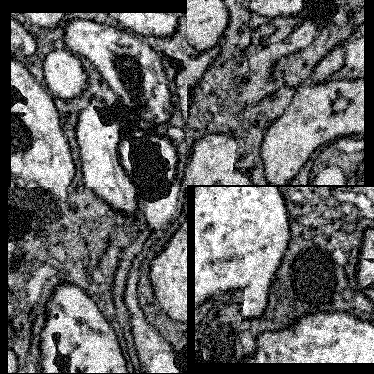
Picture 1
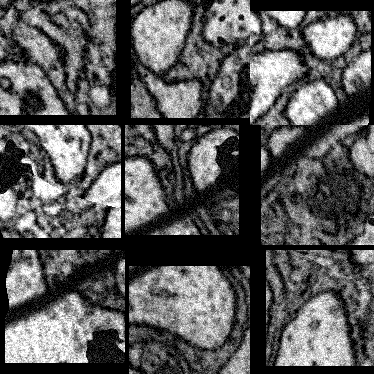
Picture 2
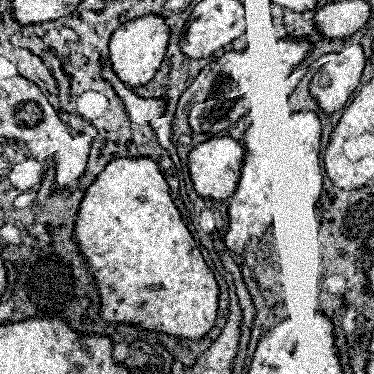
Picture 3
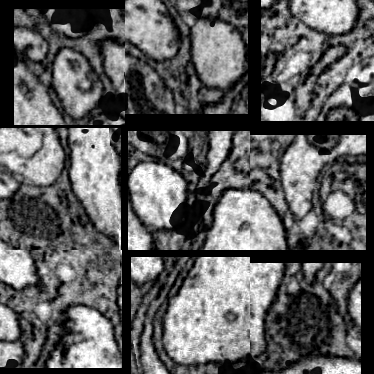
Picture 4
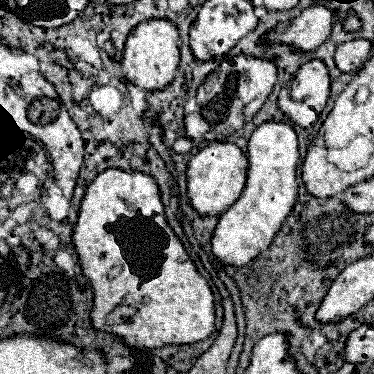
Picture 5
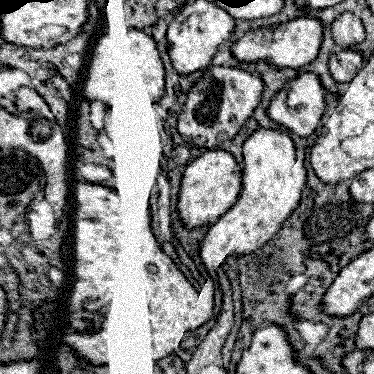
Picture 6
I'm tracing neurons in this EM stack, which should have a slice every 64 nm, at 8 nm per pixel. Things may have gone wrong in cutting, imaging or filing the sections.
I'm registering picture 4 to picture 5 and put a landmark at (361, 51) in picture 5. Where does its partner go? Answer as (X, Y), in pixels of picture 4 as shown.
(23, 44)

